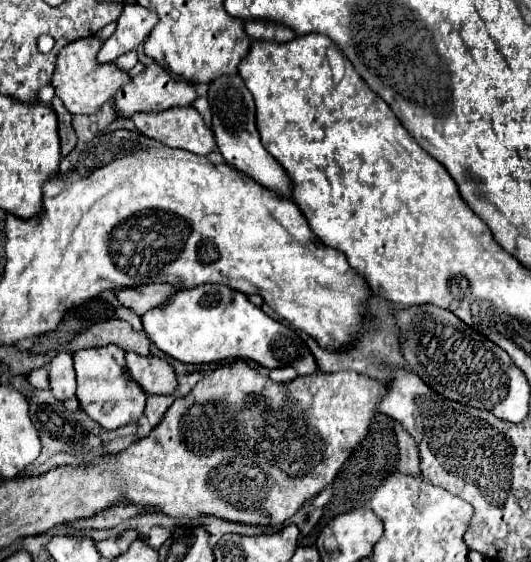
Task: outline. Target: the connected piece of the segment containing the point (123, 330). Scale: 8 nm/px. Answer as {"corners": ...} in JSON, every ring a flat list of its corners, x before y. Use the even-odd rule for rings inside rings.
{"corners":[[107,319,85,331,85,347,103,347,115,343,123,351,135,351,139,355,149,355,149,339,135,331,127,321]]}

